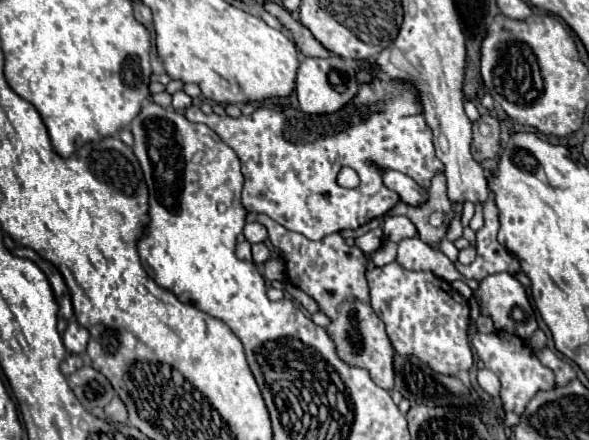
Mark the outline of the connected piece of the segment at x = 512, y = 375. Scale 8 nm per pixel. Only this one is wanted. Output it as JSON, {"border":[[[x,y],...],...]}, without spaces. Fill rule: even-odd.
{"border":[[[493,331],[489,335],[475,333],[473,335],[473,347],[483,361],[485,369],[493,371],[501,381],[501,399],[503,407],[507,411],[513,411],[517,415],[523,415],[527,403],[539,393],[539,391],[551,391],[555,387],[555,375],[549,367],[545,367],[537,355],[517,337],[507,331]]]}

